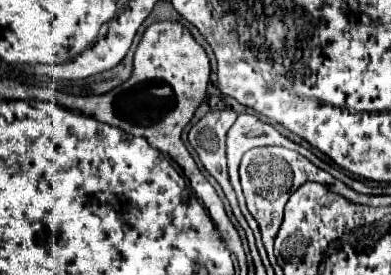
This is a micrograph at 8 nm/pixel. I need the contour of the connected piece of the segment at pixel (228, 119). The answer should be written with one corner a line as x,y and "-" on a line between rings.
211,111
211,113
207,113
203,119
199,119
197,125
191,127
191,131
189,131
189,143
197,151
201,163
205,165
205,169
223,187
223,193
225,193
225,197
231,203
231,211
233,211
235,219
247,231
249,243
253,243
255,241
253,233
251,233
249,225
247,225
245,217
239,211
237,197
235,197
235,191
233,191
233,187
229,183
229,175
227,175
225,141
227,141
227,131
235,123
235,119
237,119
235,111

